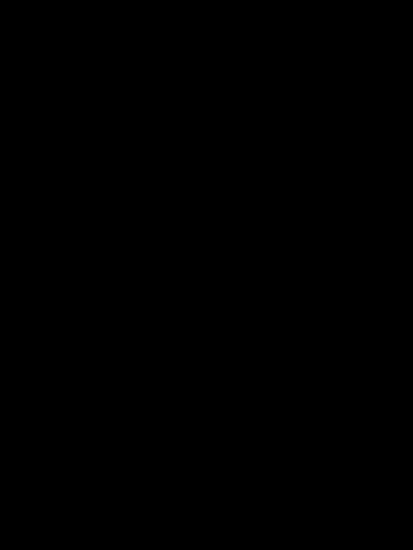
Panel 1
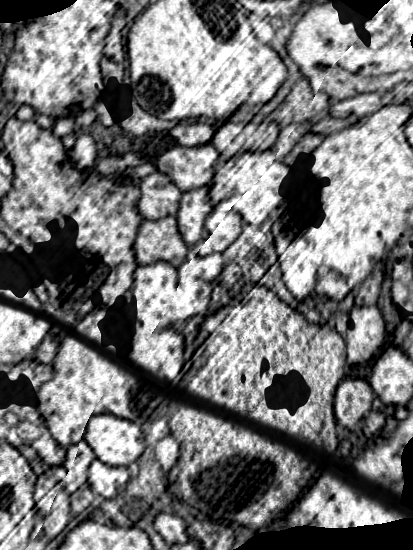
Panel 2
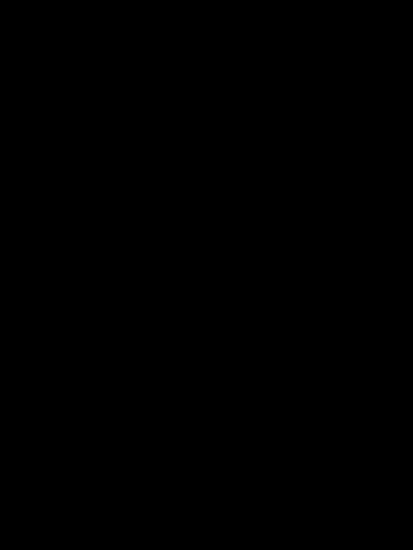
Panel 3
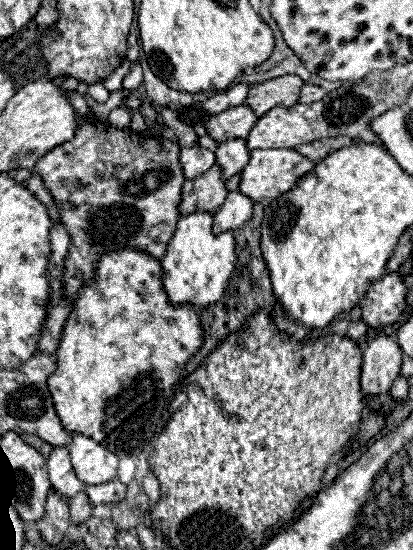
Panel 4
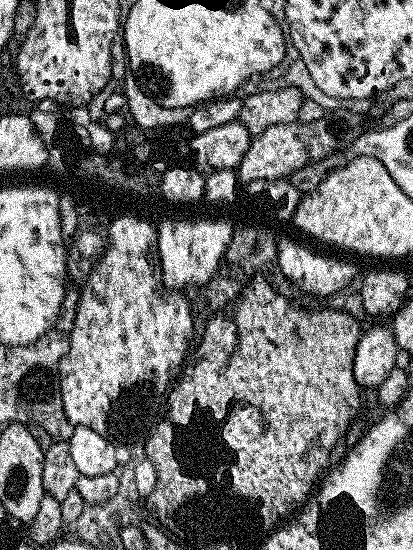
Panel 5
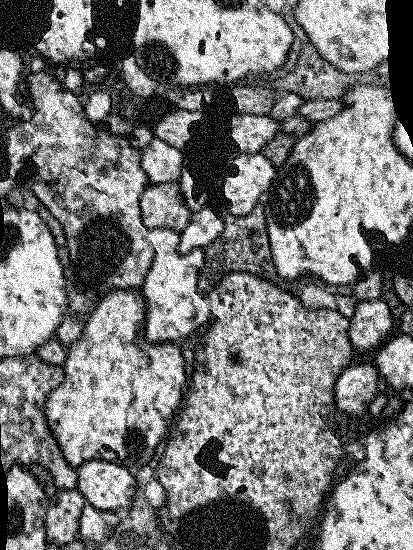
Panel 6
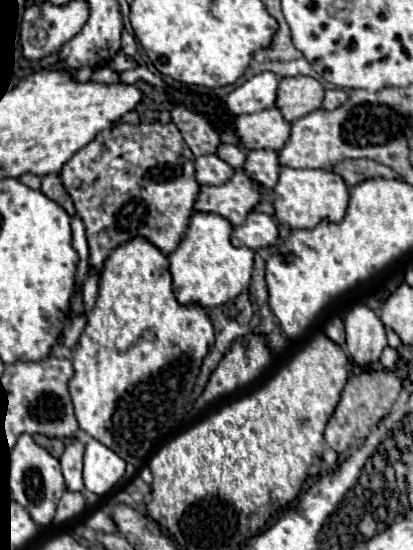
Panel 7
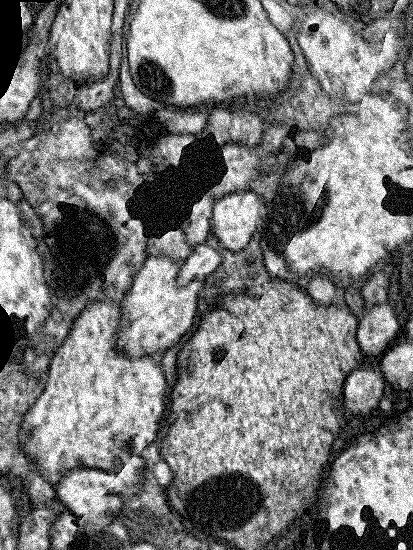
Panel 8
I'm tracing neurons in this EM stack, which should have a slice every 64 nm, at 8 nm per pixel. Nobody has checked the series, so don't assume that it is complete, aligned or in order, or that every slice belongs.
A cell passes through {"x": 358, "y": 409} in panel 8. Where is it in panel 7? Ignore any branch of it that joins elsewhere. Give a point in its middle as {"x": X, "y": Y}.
{"x": 365, "y": 333}

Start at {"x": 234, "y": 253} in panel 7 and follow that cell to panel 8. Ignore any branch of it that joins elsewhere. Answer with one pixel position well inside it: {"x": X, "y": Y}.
{"x": 154, "y": 317}

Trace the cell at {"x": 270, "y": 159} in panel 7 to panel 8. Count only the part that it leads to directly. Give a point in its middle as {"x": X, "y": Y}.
{"x": 196, "y": 226}

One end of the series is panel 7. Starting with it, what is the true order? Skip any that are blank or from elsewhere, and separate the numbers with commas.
7, 4, 5, 2, 6, 8

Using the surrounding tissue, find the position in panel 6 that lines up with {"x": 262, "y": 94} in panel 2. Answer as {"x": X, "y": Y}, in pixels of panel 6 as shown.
{"x": 268, "y": 55}

